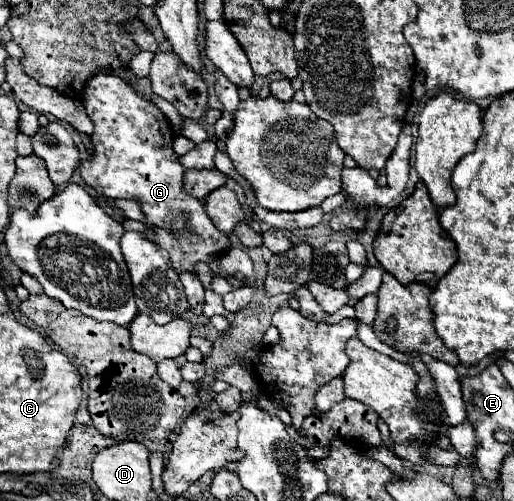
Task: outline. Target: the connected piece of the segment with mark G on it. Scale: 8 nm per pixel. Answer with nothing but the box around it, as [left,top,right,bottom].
[79,72,233,274]

